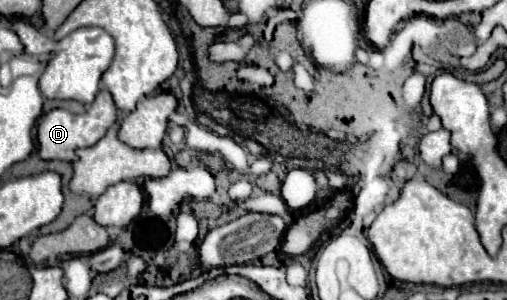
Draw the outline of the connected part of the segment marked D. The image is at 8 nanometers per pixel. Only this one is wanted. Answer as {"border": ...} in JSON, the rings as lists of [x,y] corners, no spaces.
{"border":[[[100,90],[96,100],[92,102],[90,110],[84,114],[70,114],[66,110],[50,110],[38,120],[36,128],[36,140],[38,140],[38,158],[42,160],[63,160],[66,162],[76,162],[76,150],[80,148],[90,148],[96,144],[106,130],[116,122],[116,104],[112,100],[112,94],[108,90]]]}

